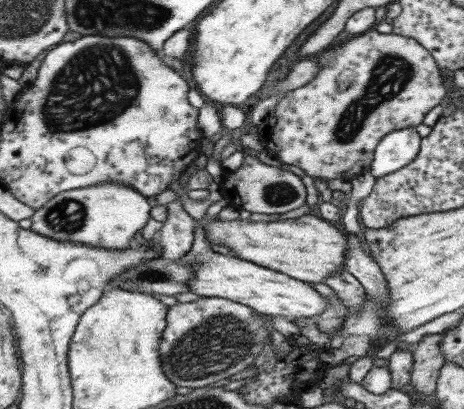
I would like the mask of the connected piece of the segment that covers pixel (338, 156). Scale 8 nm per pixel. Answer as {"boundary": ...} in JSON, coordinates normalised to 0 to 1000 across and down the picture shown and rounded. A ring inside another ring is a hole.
{"boundary":[[[804,68],[782,86],[769,86],[735,115],[722,112],[705,122],[705,127],[696,127],[685,154],[692,159],[692,176],[683,181],[683,191],[651,215],[621,225],[610,240],[601,242],[591,279],[582,286],[575,284],[556,313],[558,333],[563,333],[573,367],[582,377],[603,389],[610,399],[642,406],[675,438],[700,435],[722,440],[724,435],[741,435],[744,440],[761,443],[769,430],[795,423],[802,413],[808,372],[825,345],[825,337],[832,337],[834,328],[843,328],[845,318],[888,313],[899,308],[899,303],[907,303],[914,289],[918,289],[918,276],[925,276],[935,259],[942,259],[946,244],[959,235],[955,191],[946,181],[946,164],[935,149],[935,139],[892,95],[873,93],[869,86],[821,83],[821,78],[813,78]]]}

